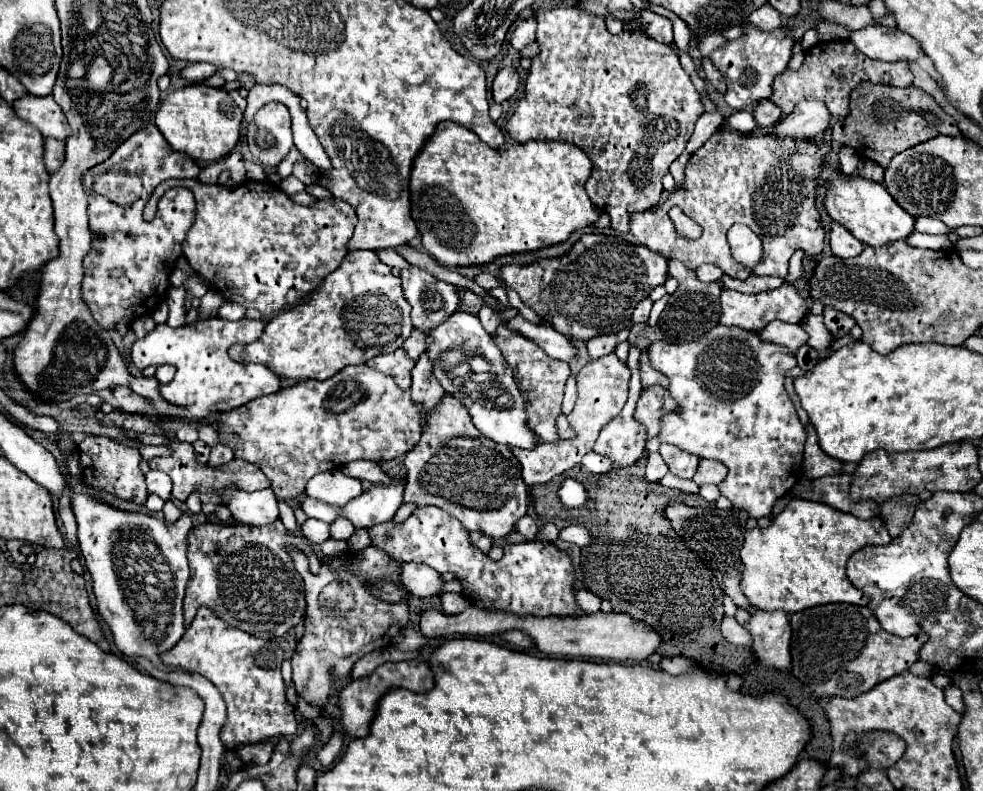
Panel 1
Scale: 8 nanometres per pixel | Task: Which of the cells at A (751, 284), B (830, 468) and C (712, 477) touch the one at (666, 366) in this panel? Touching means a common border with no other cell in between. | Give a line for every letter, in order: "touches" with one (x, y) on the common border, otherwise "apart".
A: apart
B: touches (803, 452)
C: touches (722, 464)

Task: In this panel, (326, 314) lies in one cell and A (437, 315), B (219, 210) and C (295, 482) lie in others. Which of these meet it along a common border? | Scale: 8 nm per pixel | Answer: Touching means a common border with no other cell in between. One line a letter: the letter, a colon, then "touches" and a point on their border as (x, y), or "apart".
A: touches (407, 301)
B: touches (313, 290)
C: touches (334, 375)

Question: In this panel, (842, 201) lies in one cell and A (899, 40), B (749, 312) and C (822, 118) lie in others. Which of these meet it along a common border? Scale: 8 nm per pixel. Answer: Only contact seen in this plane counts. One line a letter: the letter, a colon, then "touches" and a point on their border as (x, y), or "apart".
A: apart
B: apart
C: apart

